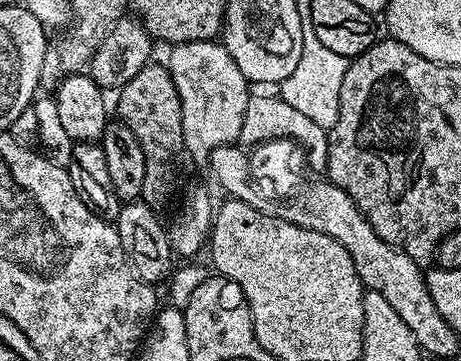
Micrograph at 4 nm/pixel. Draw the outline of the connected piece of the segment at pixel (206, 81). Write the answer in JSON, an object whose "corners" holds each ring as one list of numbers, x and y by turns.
{"corners":[[218,40,185,43,174,46,170,52,171,58,166,58,165,64,171,71,171,78,181,99,183,147,197,160,206,162,217,147,234,145,239,141,241,123,245,123,245,111,252,98,252,94,247,93,249,82,245,79,245,75,241,75,241,71,237,71,237,63,233,63,233,55,229,55,227,48]]}

